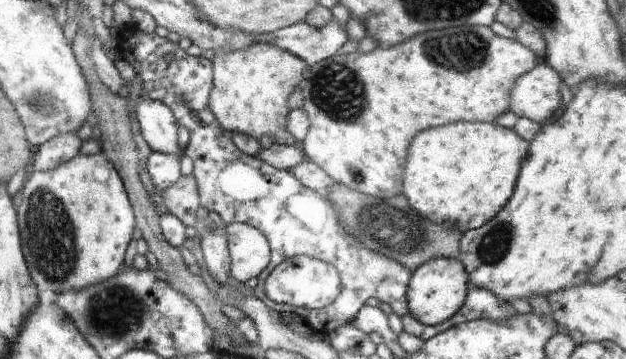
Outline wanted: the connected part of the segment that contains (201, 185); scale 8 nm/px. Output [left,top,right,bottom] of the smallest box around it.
[115,24,516,341]

